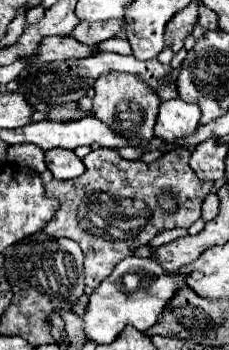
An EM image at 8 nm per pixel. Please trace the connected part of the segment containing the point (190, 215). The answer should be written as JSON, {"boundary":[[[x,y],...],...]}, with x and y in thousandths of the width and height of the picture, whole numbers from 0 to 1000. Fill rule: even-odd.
{"boundary":[[[428,423],[428,429],[402,429],[367,451],[376,497],[358,497],[323,514],[245,514],[210,486],[175,497],[192,514],[192,531],[201,531],[201,554],[262,571],[262,600],[201,640],[201,669],[236,674],[236,680],[279,674],[279,680],[306,680],[349,697],[349,709],[367,714],[367,731],[376,731],[367,811],[384,823],[428,823],[428,811],[480,789],[480,777],[498,771],[515,743],[576,731],[594,703],[646,697],[690,663],[734,657],[734,651],[830,651],[873,623],[873,594],[882,594],[891,566],[917,554],[926,520],[865,514],[865,503],[821,474],[821,457],[830,457],[830,429],[812,429],[812,423],[760,429],[760,434],[672,457],[664,469],[620,469],[611,457],[541,457],[541,451],[524,451],[507,423]],[[699,543],[769,543],[769,583],[777,583],[769,606],[725,606],[716,594],[699,594],[699,583],[690,583]],[[594,571],[620,571],[620,589],[585,589]]]}

